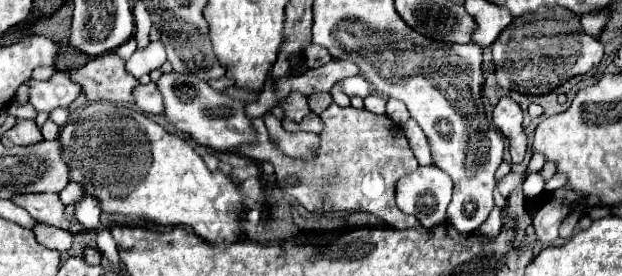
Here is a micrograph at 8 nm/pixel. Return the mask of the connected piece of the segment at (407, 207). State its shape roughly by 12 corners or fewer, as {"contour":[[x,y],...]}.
{"contour":[[436,165],[396,185],[396,205],[430,229],[446,221],[452,181]]}

